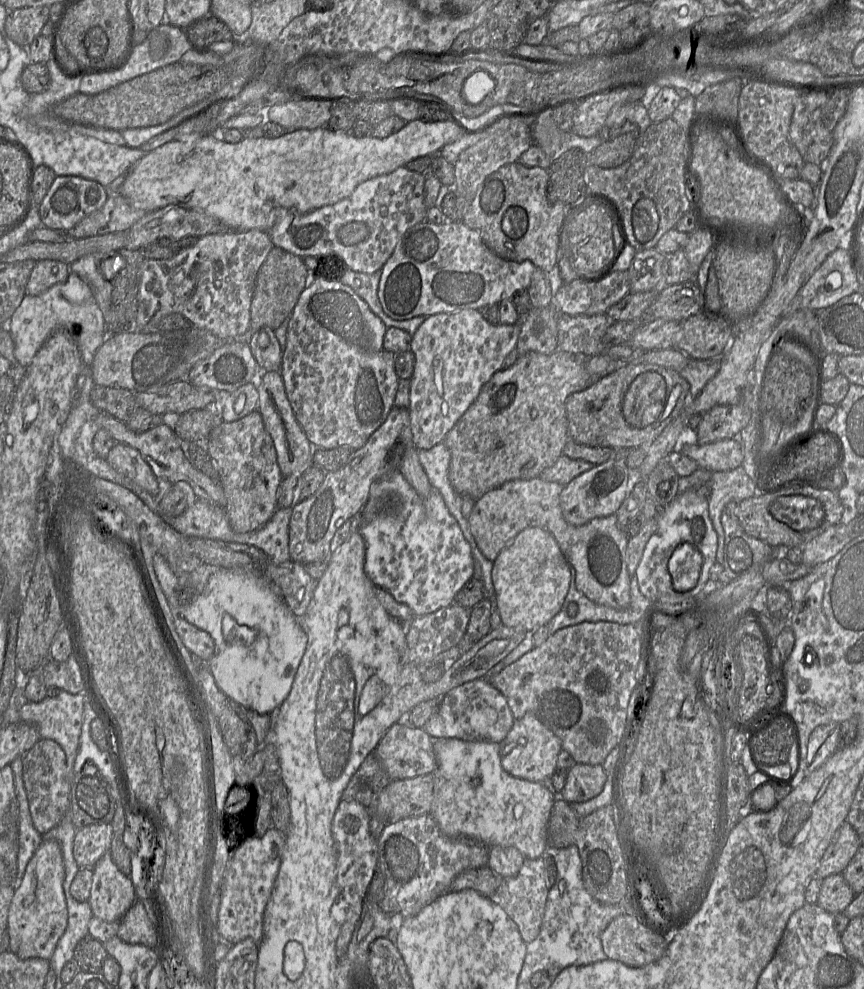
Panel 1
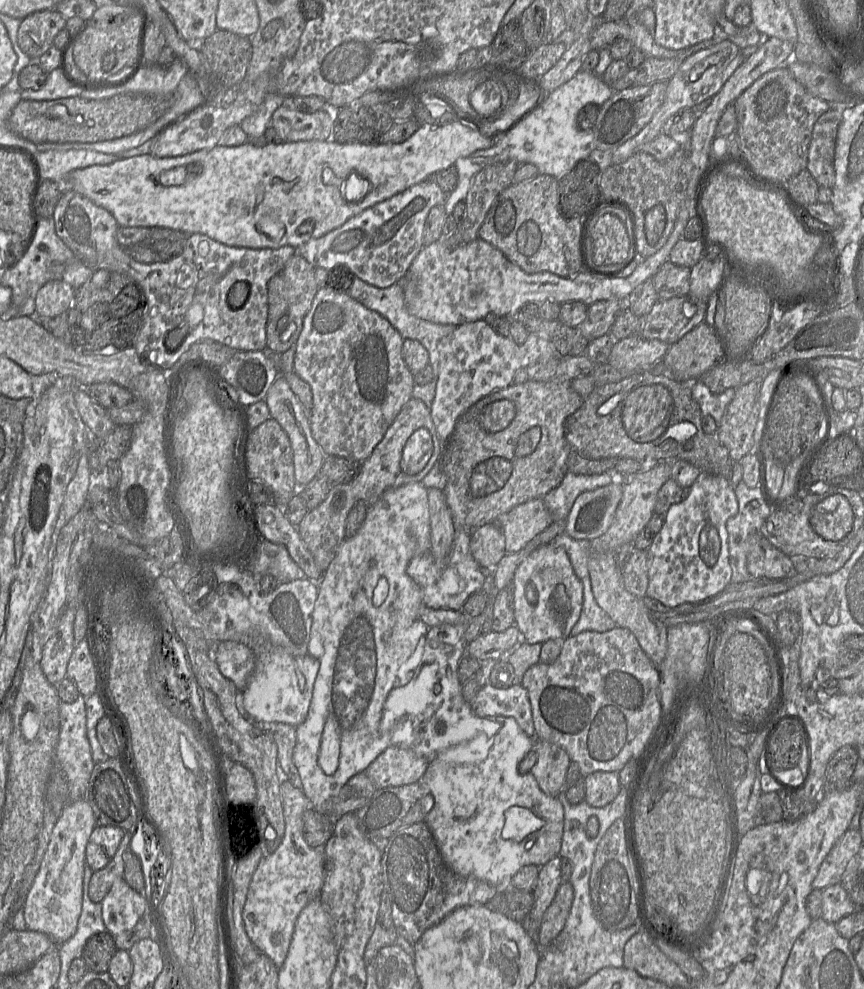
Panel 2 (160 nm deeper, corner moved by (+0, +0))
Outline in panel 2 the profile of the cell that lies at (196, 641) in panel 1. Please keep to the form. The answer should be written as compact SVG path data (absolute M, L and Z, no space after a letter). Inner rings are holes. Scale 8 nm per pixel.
M221 641L214 646L214 659L222 675L243 690L255 668L255 655L245 644Z

